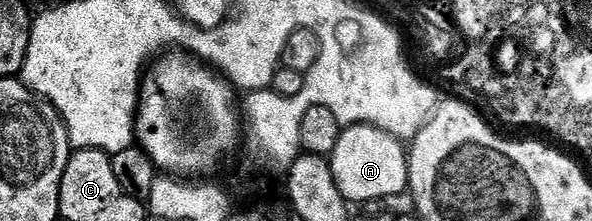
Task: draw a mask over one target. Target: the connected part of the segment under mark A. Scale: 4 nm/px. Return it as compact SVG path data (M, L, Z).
M349 125L344 128L337 147L329 158L333 179L348 203L383 201L386 197L406 194L408 150L398 137L389 135L373 125Z

